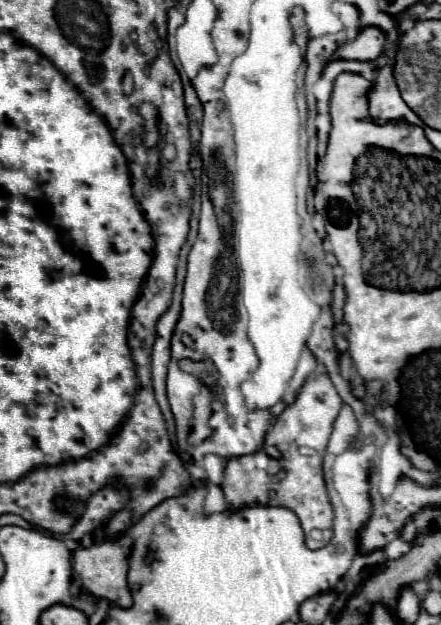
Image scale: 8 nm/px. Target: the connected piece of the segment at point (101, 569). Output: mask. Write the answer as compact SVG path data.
M104 541L96 547L80 547L74 553L74 571L82 581L82 587L90 593L90 595L102 595L104 599L114 599L114 605L126 609L132 607L132 595L128 591L126 585L126 573L128 573L128 563L126 563L126 553L124 549L120 549L120 545L116 541Z

